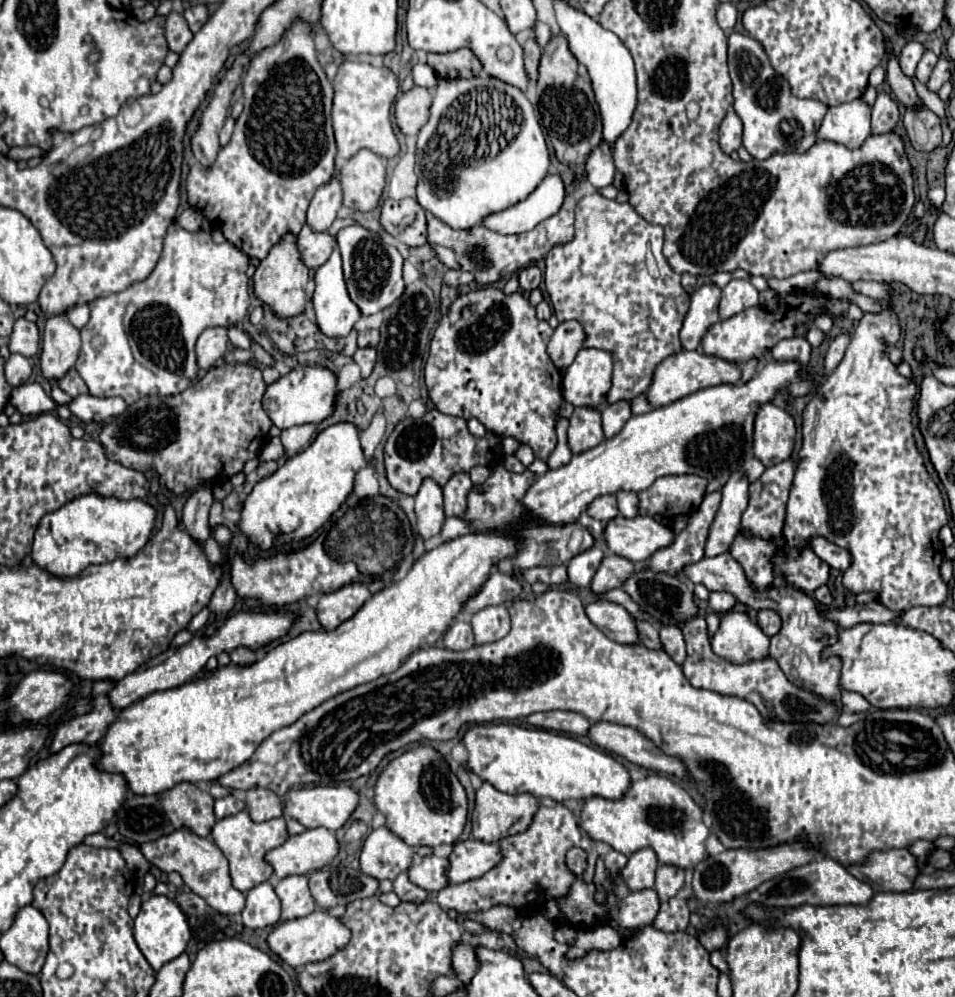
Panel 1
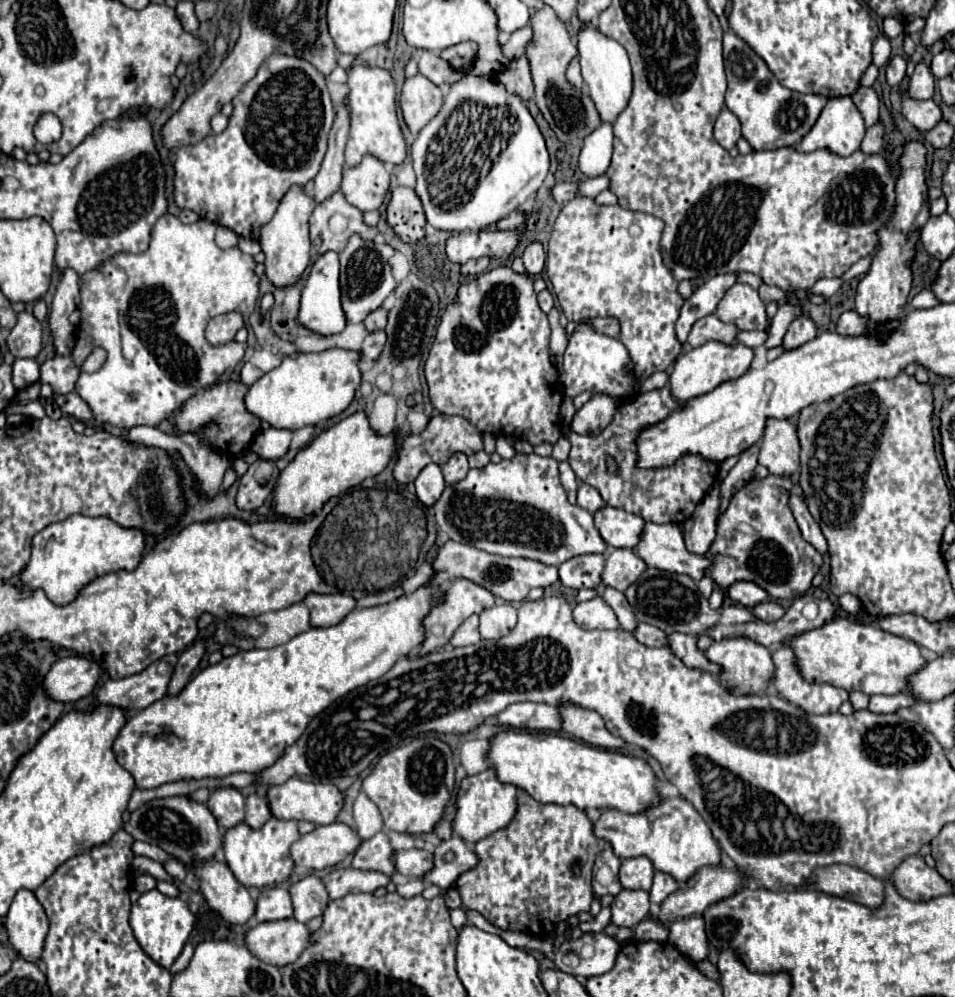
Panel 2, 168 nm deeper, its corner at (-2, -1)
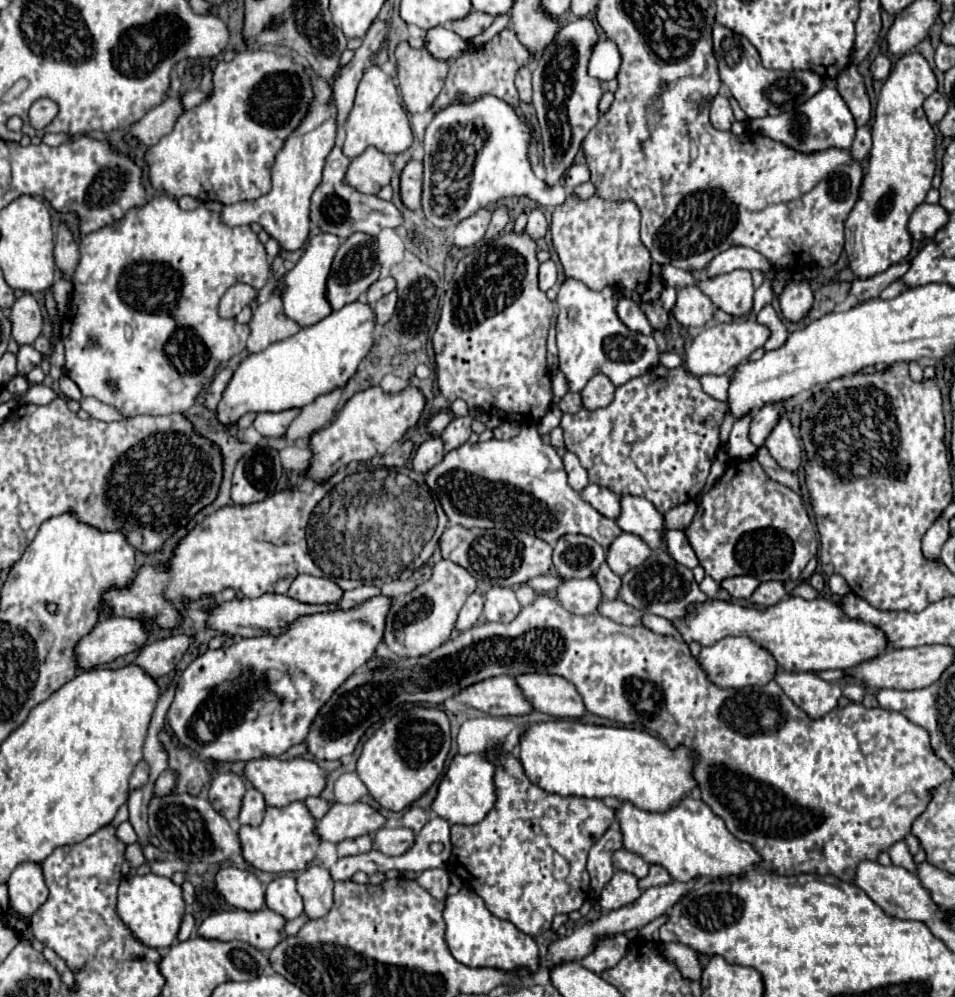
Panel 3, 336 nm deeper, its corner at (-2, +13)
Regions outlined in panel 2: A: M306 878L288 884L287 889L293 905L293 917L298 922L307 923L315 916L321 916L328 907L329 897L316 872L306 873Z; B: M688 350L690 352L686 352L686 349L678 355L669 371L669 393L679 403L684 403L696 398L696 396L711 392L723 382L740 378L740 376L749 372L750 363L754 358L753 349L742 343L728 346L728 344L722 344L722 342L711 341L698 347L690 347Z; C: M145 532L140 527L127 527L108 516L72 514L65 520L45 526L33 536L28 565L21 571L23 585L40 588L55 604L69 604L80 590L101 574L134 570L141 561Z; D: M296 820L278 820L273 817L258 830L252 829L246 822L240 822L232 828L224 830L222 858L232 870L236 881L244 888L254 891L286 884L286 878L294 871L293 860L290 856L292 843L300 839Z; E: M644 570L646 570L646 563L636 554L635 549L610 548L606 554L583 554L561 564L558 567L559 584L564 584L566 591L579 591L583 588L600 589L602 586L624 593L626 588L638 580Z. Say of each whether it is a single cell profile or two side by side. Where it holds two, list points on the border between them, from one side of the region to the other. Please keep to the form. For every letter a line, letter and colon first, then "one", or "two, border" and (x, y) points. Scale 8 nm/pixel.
A: one
B: one
C: one
D: one
E: two, border (605, 554), (604, 565), (600, 575), (601, 585)

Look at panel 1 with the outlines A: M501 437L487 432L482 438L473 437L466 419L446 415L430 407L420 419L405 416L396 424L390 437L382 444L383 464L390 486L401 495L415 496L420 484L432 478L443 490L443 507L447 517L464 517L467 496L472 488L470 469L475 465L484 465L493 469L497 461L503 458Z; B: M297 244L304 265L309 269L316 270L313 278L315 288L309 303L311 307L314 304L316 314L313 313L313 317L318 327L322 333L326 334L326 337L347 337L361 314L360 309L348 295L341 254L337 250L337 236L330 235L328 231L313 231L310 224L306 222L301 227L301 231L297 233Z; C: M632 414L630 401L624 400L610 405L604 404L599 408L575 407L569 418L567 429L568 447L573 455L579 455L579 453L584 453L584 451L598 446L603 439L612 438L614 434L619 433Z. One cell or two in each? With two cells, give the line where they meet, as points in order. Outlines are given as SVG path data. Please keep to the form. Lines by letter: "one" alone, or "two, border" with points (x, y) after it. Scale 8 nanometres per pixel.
A: two, border (468, 472), (456, 472), (443, 486)
B: two, border (336, 248), (327, 259), (315, 269)
C: two, border (601, 407), (600, 420), (605, 437)

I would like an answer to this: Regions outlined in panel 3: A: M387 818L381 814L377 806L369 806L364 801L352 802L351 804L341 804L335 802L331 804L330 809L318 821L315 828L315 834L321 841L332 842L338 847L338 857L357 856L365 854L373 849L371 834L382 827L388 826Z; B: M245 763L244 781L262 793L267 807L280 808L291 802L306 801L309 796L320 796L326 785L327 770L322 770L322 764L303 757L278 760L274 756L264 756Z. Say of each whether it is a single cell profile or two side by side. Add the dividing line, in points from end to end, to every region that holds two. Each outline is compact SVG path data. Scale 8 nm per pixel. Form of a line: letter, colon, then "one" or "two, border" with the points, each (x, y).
A: two, border (370, 835), (364, 834), (348, 837), (336, 844)
B: one

